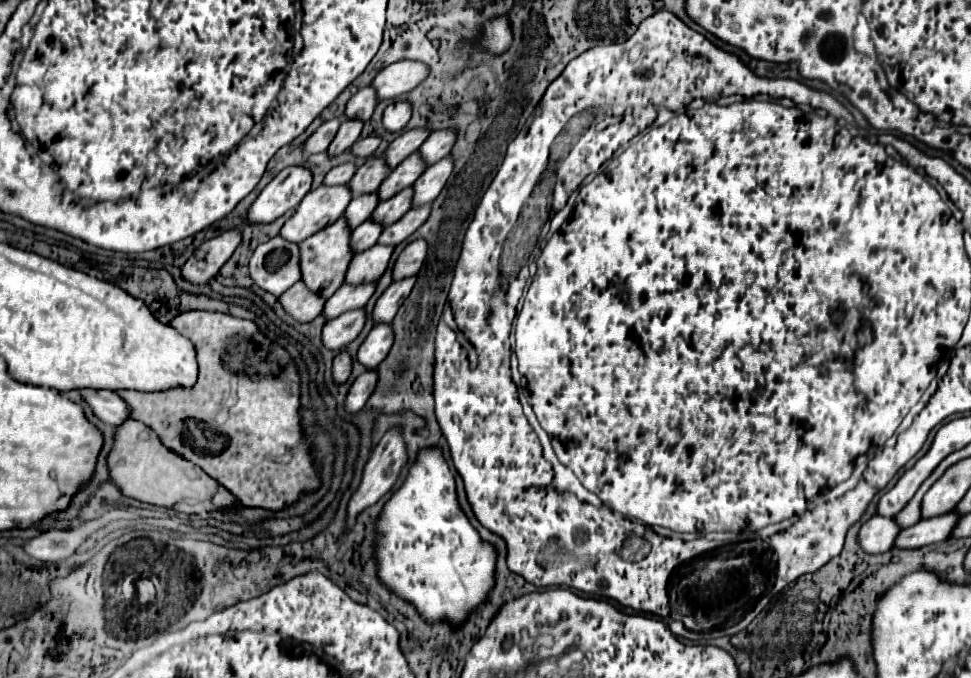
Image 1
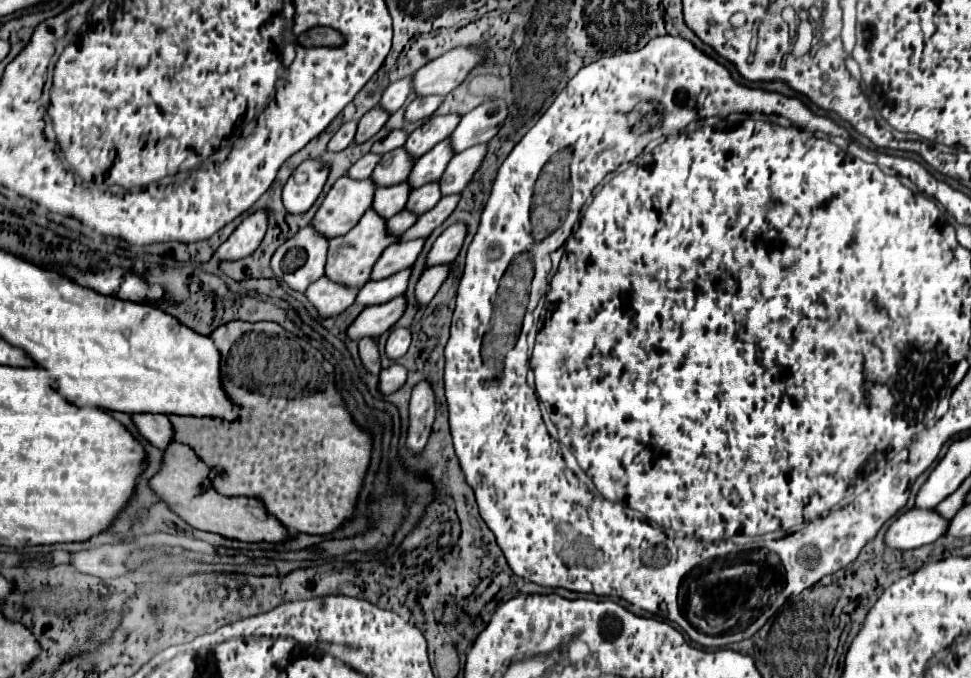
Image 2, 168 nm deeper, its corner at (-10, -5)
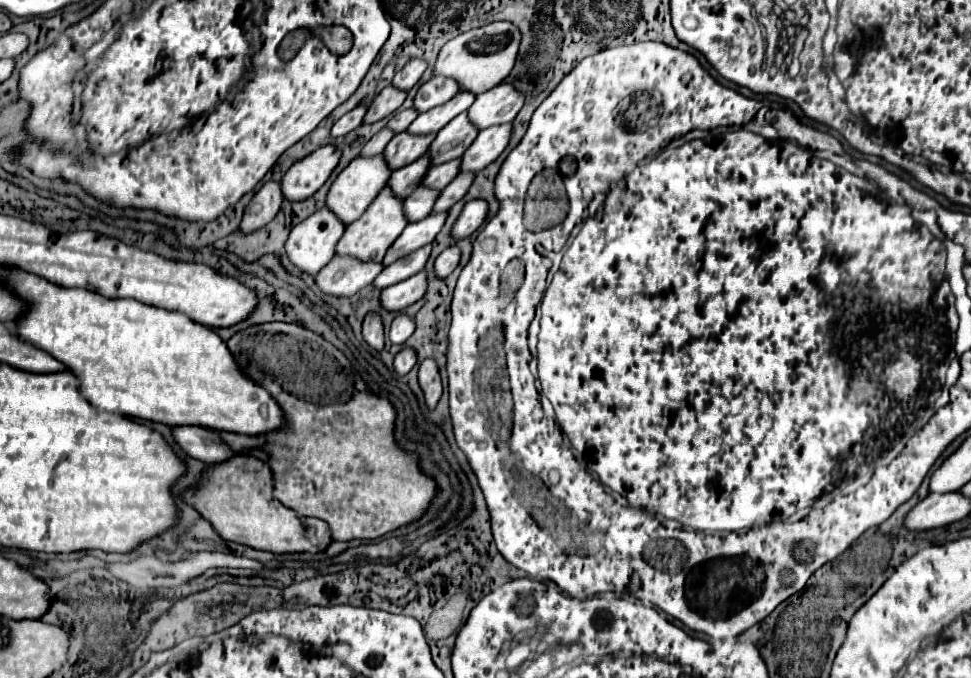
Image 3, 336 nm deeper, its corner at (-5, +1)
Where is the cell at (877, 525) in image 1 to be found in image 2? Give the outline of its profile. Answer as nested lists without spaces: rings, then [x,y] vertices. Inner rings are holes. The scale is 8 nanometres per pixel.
[[[912,509],[904,515],[900,515],[892,527],[888,529],[886,533],[886,545],[892,547],[892,549],[916,549],[916,547],[922,547],[922,545],[928,545],[928,543],[934,543],[936,539],[940,539],[944,533],[948,531],[948,519],[940,517],[934,509]]]

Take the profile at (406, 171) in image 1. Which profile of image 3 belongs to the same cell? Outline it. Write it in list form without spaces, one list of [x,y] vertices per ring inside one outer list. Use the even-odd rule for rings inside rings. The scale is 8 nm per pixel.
[[[465,113],[457,115],[437,133],[433,143],[429,145],[427,155],[431,157],[431,165],[439,165],[463,155],[463,151],[471,145],[475,135],[477,135],[477,129],[469,123],[467,115]]]

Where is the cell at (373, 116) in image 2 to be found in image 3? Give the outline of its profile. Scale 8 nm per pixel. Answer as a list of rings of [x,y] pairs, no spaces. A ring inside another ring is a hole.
[[[391,85],[385,87],[385,89],[373,99],[373,103],[369,105],[369,109],[367,109],[365,117],[363,117],[363,123],[375,123],[375,121],[379,121],[379,119],[395,113],[395,111],[403,105],[405,97],[407,97],[407,93],[401,93],[399,89],[395,89],[395,87],[391,87]]]

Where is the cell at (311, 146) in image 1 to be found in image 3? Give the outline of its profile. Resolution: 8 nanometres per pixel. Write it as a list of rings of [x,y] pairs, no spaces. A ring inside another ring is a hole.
[[[359,105],[359,107],[355,107],[353,111],[349,111],[349,113],[345,113],[335,125],[333,125],[333,129],[331,129],[331,137],[343,137],[343,135],[347,135],[349,131],[353,131],[353,129],[357,129],[359,125],[361,125],[361,121],[363,121],[363,115],[365,115],[365,111],[367,111],[367,105]]]

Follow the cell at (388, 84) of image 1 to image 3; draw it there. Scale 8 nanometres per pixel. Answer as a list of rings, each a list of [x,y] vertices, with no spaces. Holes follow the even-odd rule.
[[[495,21],[479,29],[471,29],[467,33],[461,33],[447,41],[435,61],[433,75],[443,75],[455,79],[459,85],[463,85],[471,93],[483,93],[495,85],[499,85],[511,71],[517,49],[519,49],[519,29],[509,21]]]

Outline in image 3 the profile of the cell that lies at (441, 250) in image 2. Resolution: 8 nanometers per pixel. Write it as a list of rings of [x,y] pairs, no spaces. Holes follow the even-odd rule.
[[[477,199],[477,201],[469,201],[465,203],[461,215],[457,217],[453,229],[451,229],[451,237],[453,239],[465,239],[469,237],[473,231],[477,231],[481,227],[481,223],[485,221],[487,215],[487,205],[485,201]]]

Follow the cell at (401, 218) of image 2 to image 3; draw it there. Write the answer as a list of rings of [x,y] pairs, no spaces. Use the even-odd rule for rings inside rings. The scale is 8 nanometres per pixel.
[[[419,187],[407,199],[403,199],[403,213],[405,213],[407,221],[415,223],[415,221],[421,221],[423,217],[427,217],[431,213],[431,207],[433,207],[437,195],[439,195],[437,191]]]

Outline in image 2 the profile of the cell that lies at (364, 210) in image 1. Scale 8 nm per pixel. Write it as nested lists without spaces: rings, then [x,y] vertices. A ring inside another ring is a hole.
[[[402,181],[398,185],[392,187],[378,187],[376,195],[374,195],[374,211],[378,211],[384,219],[392,217],[396,213],[400,213],[400,209],[406,207],[408,201],[408,193],[410,193],[410,185],[408,181]]]

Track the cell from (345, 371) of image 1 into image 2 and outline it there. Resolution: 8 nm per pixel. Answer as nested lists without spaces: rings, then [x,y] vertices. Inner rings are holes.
[[[364,337],[364,339],[360,339],[360,347],[358,349],[360,349],[360,359],[362,359],[364,367],[370,373],[378,375],[382,371],[382,365],[380,365],[380,351],[378,351],[376,341],[372,337]]]

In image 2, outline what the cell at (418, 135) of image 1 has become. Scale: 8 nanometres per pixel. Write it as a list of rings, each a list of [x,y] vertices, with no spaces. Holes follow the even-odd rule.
[[[436,115],[432,119],[428,119],[424,125],[416,127],[408,141],[406,141],[406,151],[414,157],[414,159],[420,159],[424,153],[428,153],[436,143],[440,143],[444,137],[450,137],[452,131],[458,127],[462,115]]]

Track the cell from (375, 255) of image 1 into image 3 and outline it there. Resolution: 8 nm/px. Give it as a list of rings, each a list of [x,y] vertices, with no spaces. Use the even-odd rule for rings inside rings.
[[[439,213],[439,215],[429,215],[417,223],[409,223],[405,227],[405,231],[395,239],[395,243],[387,249],[381,263],[387,267],[387,265],[395,263],[397,259],[413,253],[415,249],[429,245],[435,239],[435,235],[441,231],[445,217],[447,217],[447,213]]]

